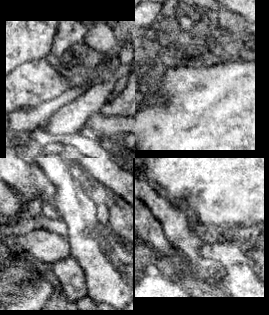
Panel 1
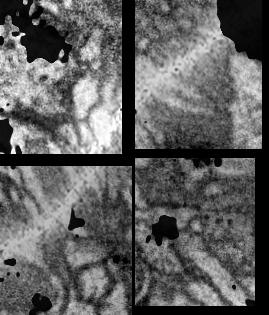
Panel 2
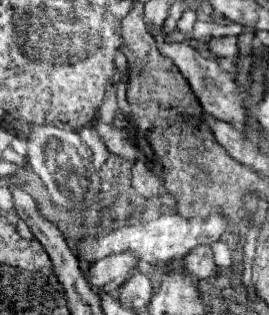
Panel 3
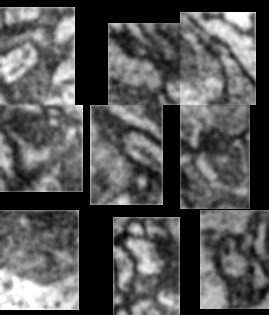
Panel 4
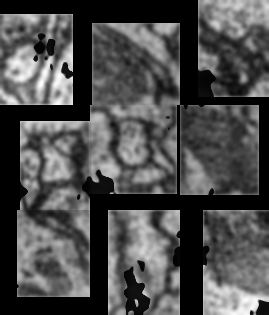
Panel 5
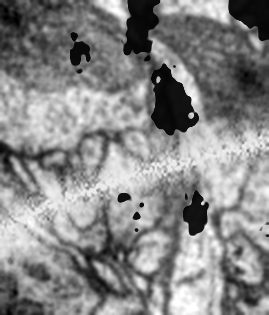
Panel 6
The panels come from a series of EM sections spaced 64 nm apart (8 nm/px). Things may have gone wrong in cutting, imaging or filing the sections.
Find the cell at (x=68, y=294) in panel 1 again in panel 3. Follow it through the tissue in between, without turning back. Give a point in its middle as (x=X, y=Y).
(x=106, y=276)

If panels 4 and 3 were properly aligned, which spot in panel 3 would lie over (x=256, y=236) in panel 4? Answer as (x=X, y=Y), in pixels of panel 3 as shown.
(x=236, y=243)

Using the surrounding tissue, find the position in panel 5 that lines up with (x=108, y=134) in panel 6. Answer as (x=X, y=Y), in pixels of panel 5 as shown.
(x=49, y=144)

